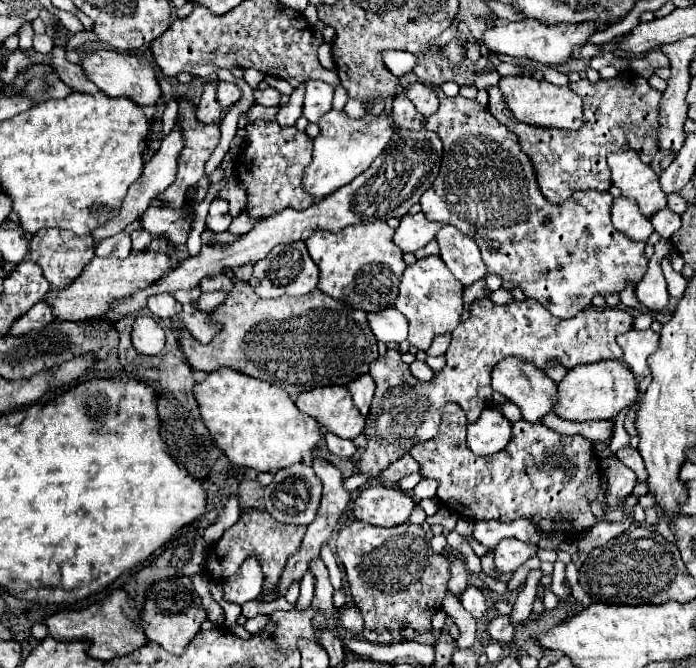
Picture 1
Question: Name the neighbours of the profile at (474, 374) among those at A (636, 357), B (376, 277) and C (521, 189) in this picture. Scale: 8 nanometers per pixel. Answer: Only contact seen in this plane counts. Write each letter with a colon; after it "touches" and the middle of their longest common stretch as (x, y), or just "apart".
A: touches (618, 344)
B: apart
C: touches (555, 315)

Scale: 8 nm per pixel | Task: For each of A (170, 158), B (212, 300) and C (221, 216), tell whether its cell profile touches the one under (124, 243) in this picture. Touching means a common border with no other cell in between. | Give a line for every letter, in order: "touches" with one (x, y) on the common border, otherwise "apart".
A: touches (110, 236)
B: apart
C: apart

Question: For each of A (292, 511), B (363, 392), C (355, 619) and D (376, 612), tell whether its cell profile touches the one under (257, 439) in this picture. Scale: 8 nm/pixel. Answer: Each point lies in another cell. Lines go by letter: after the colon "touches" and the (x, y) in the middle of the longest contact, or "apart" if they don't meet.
A: touches (289, 465)
B: apart
C: apart
D: apart

